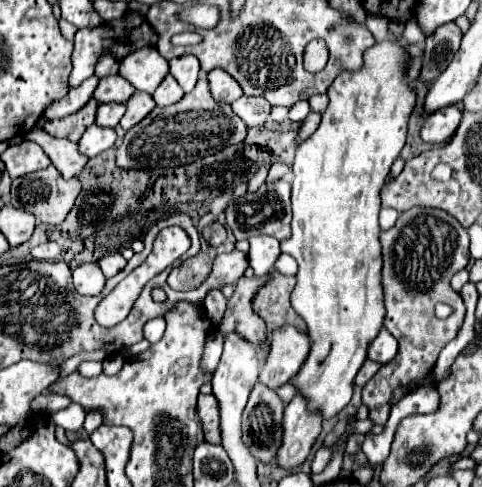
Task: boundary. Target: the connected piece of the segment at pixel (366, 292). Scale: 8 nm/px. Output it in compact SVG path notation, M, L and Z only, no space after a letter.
M389 20L389 32L393 36L397 36L395 40L385 40L385 42L375 42L373 48L369 48L365 52L363 58L363 68L359 72L341 72L335 82L331 84L331 88L327 90L329 96L329 106L321 118L321 124L317 128L317 132L307 138L295 154L295 162L292 165L293 178L291 190L291 236L287 240L280 242L282 253L288 253L299 264L299 272L297 272L297 284L295 290L291 294L291 304L295 308L295 312L305 320L307 324L307 334L311 340L311 350L307 354L307 360L303 362L303 368L299 370L299 374L295 376L295 380L291 380L291 384L297 388L297 392L301 396L307 398L307 406L311 412L319 412L323 420L337 416L349 402L351 402L351 394L353 394L353 378L359 372L359 368L363 366L365 358L367 358L367 348L373 342L373 336L379 334L379 330L383 328L383 320L385 320L385 304L383 304L383 286L381 286L381 266L383 266L383 256L381 256L381 242L379 242L379 210L381 210L381 198L379 198L379 190L385 184L385 178L389 176L391 164L395 162L395 158L399 156L401 148L405 146L405 138L407 138L407 124L409 124L409 116L415 108L415 90L405 82L405 74L407 74L407 64L409 64L409 52L405 50L403 44L403 24L395 24L395 20Z

